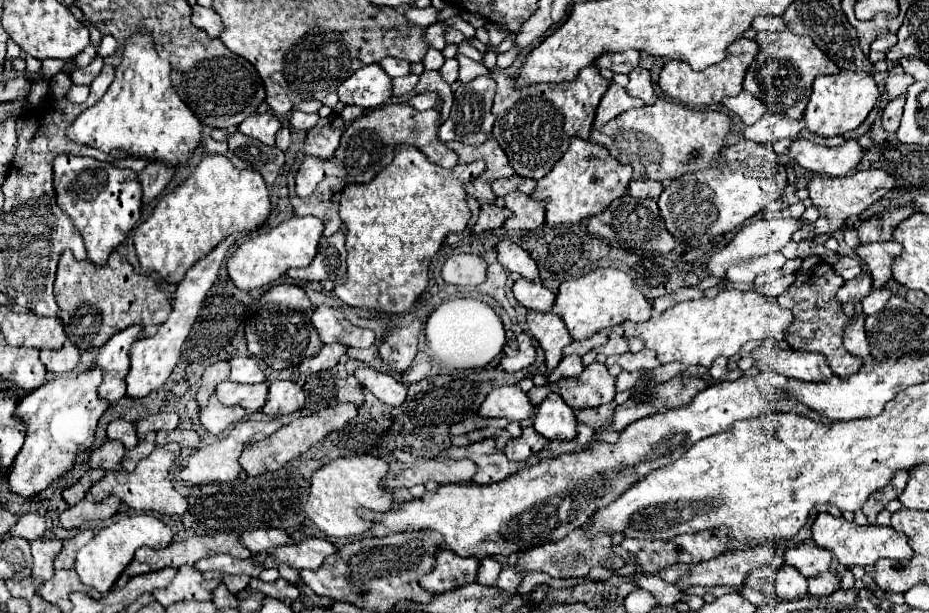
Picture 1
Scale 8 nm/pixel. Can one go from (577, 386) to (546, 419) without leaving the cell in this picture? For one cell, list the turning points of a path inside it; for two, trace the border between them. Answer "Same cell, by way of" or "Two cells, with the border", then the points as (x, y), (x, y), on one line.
Two cells, with the border (536, 406), (539, 406), (546, 399), (546, 396), (549, 396), (551, 393), (558, 393), (565, 400), (565, 403), (575, 411)

